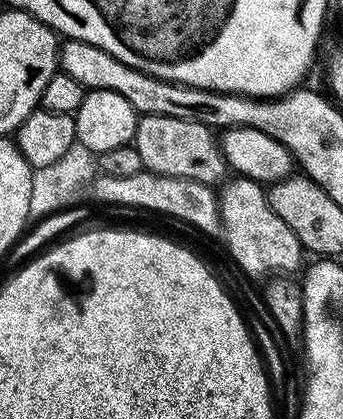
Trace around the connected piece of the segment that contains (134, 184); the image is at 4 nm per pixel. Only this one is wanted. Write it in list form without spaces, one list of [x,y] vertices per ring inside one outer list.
[[[139,171],[134,177],[110,177],[100,173],[90,183],[90,190],[104,203],[113,203],[116,207],[141,207],[144,211],[161,211],[164,215],[173,215],[184,223],[193,223],[200,231],[212,235],[221,230],[220,226],[220,204],[215,190],[207,183],[190,181],[189,179],[175,179],[169,175],[156,175],[152,171]]]

